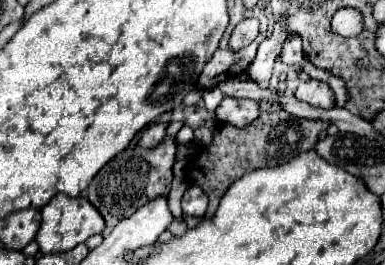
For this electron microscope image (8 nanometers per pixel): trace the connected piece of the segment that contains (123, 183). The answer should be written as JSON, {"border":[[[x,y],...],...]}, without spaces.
{"border":[[[167,138],[163,144],[155,146],[155,148],[127,148],[123,154],[117,154],[113,160],[109,160],[109,164],[91,180],[91,184],[87,186],[87,190],[81,192],[81,196],[99,210],[99,214],[105,220],[105,230],[101,232],[103,236],[107,236],[123,218],[129,218],[133,212],[137,212],[143,204],[159,198],[159,196],[167,196],[171,190],[171,180],[173,180],[173,158],[175,156],[175,142],[171,138]]]}

